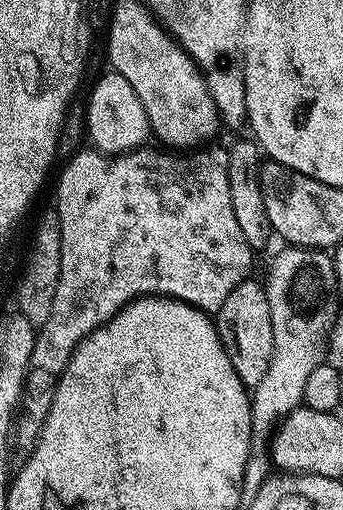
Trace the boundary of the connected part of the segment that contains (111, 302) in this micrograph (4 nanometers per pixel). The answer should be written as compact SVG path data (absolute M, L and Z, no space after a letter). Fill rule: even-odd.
M143 146L132 152L121 154L107 154L97 150L78 152L62 168L58 176L58 209L56 215L60 222L62 235L62 249L60 250L60 282L56 282L56 298L52 298L52 314L48 314L48 322L44 322L37 329L30 355L30 368L26 371L26 386L20 401L20 416L34 416L34 429L42 431L42 424L50 409L54 391L58 385L58 378L68 366L72 354L79 342L92 330L96 330L104 322L108 322L125 304L130 304L140 296L170 296L173 300L182 300L194 308L207 314L217 314L220 306L224 306L224 298L240 286L251 275L250 267L254 264L255 249L248 246L240 225L236 223L236 214L232 210L232 190L228 186L228 158L229 151L223 148L205 150L163 150L161 147L150 148Z

